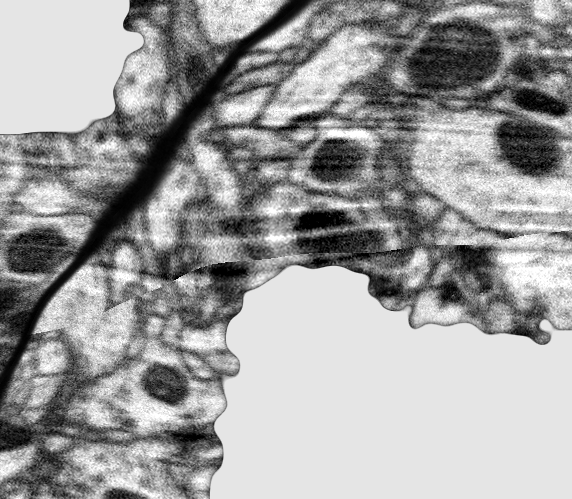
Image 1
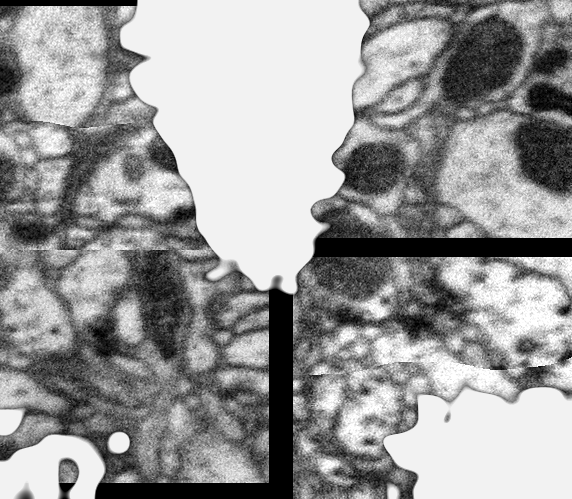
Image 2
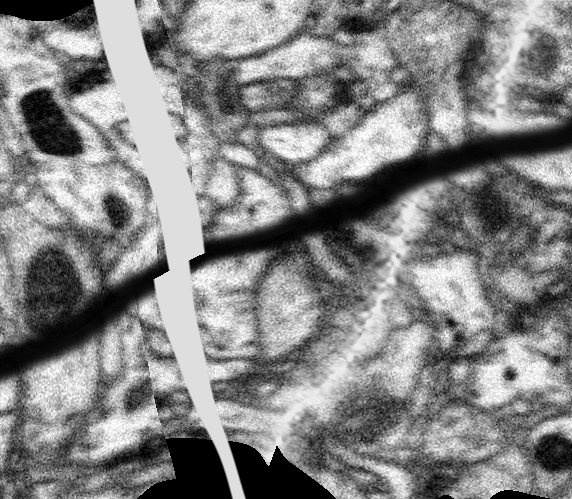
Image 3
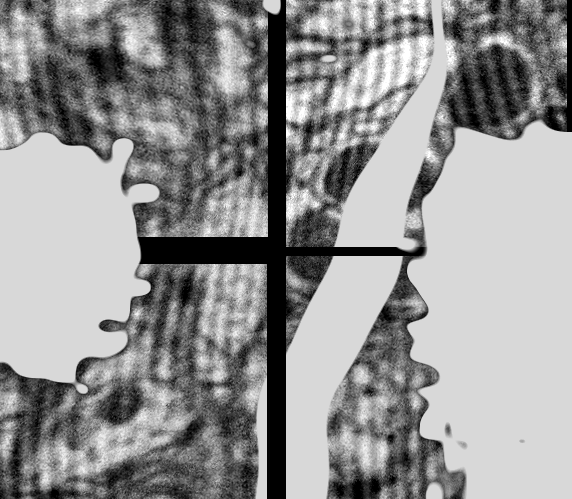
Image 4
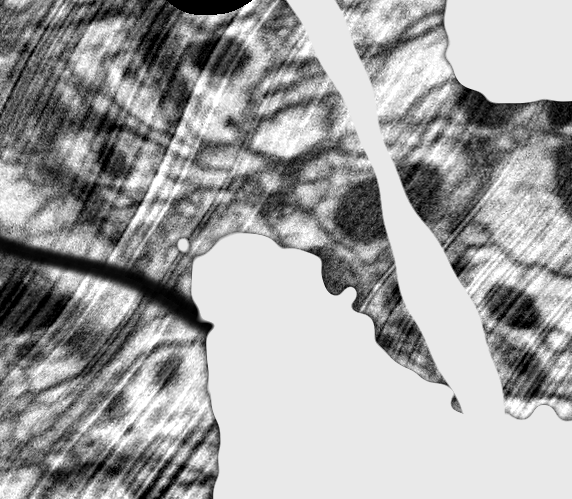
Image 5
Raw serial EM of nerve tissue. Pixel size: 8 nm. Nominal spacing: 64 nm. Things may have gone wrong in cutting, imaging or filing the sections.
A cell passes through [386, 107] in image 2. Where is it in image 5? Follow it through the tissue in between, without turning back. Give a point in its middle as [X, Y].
[437, 103]

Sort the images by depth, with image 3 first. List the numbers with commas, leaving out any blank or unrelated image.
3, 1, 2, 4, 5

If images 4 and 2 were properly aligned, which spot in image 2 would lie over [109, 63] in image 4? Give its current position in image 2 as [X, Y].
[105, 335]

